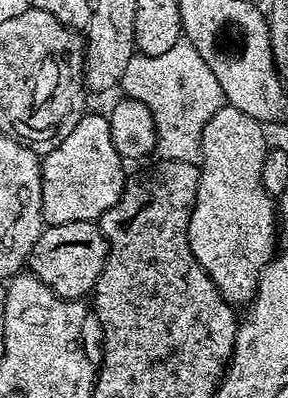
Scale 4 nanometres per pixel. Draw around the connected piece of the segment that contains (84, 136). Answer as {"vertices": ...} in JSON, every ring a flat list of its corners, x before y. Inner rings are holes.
{"vertices":[[83,114,82,120,52,149,47,155,41,156,42,164,42,218,49,225,64,225,68,221,98,221,102,215,116,205,126,187,128,171,125,171,122,154,112,145,112,129,110,120,105,114]]}

